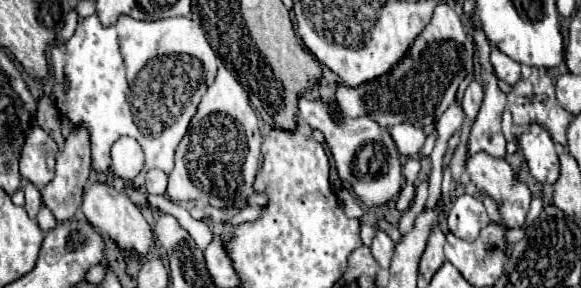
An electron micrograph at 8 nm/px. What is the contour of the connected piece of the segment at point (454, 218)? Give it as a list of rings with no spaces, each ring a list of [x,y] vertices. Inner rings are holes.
[[[463,194],[459,196],[449,214],[447,214],[447,224],[449,224],[449,230],[457,236],[457,238],[463,238],[467,242],[473,242],[479,232],[489,224],[489,216],[485,212],[485,206],[479,198],[475,196],[469,196],[469,194]]]

